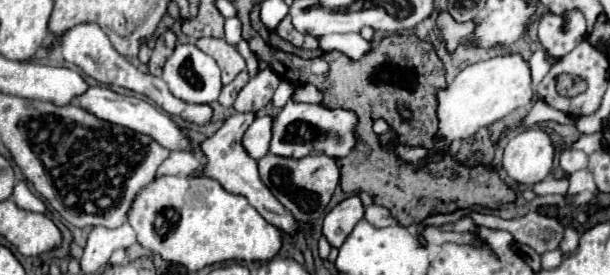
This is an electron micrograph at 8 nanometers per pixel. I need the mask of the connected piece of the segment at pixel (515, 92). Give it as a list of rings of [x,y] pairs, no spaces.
[[[520,53],[498,55],[488,61],[478,61],[468,65],[458,73],[458,77],[448,83],[446,89],[438,91],[438,141],[436,149],[450,147],[454,139],[466,139],[480,127],[488,127],[494,121],[506,117],[518,107],[530,105],[536,91],[530,81],[530,67]]]

